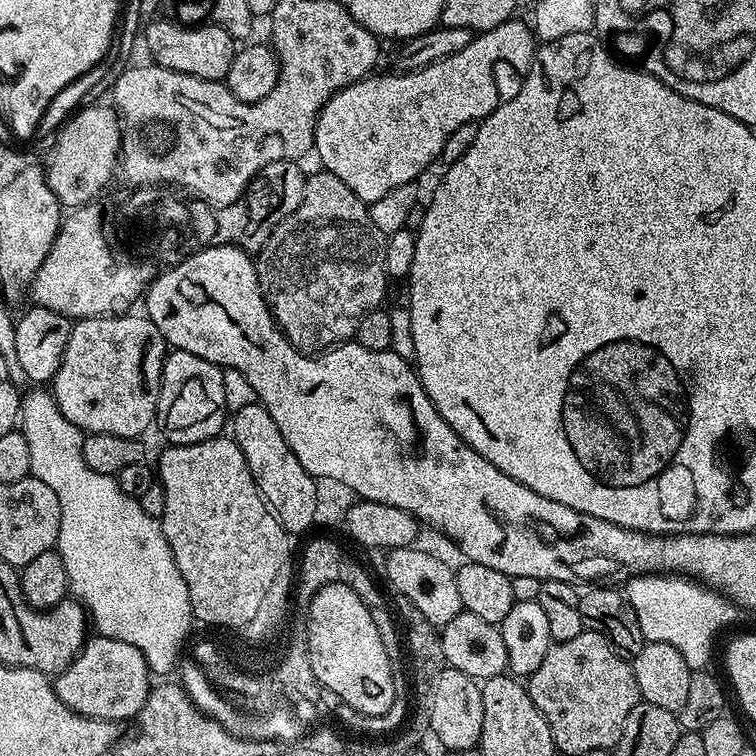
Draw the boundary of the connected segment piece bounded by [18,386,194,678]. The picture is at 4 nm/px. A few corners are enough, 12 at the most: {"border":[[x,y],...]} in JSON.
{"border":[[25,391],[31,475],[91,627],[175,673],[194,625],[157,517]]}

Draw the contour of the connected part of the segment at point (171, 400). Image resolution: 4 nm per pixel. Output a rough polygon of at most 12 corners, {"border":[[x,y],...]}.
{"border":[[164,357],[155,423],[168,444],[226,428],[224,369]]}

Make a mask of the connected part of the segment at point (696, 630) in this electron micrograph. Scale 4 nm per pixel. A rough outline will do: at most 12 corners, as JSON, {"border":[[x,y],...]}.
{"border":[[641,574],[626,595],[648,642],[693,670],[738,609],[679,574]]}

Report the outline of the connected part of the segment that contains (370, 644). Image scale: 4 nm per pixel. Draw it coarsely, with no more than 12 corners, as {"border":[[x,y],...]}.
{"border":[[345,584],[308,602],[314,678],[367,718],[394,702],[392,657]]}

